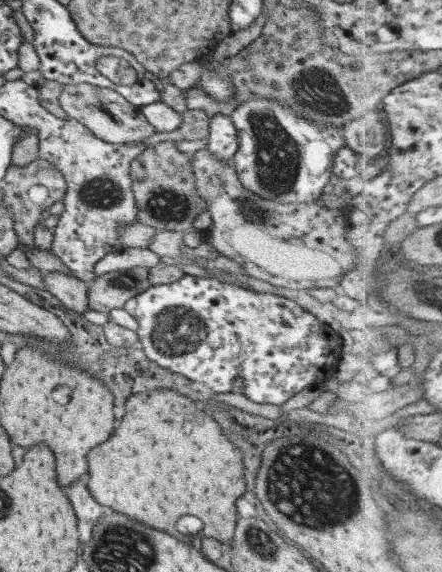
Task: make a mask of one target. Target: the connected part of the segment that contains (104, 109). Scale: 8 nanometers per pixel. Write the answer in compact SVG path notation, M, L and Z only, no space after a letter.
M90 83L67 85L61 89L58 102L68 117L80 121L95 137L114 144L127 144L153 135L156 129L146 120L141 107L127 101L118 88L97 87Z

